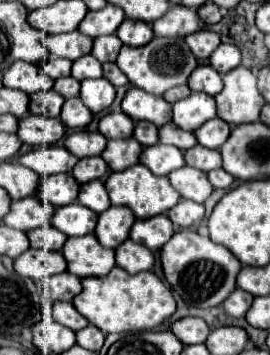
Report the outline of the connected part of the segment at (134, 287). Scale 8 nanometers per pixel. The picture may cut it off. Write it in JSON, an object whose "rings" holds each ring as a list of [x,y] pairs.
{"rings":[[[113,267],[105,277],[81,279],[83,291],[73,299],[75,309],[105,335],[127,331],[149,331],[161,325],[175,313],[175,299],[171,289],[151,271],[129,275],[121,267]]]}

